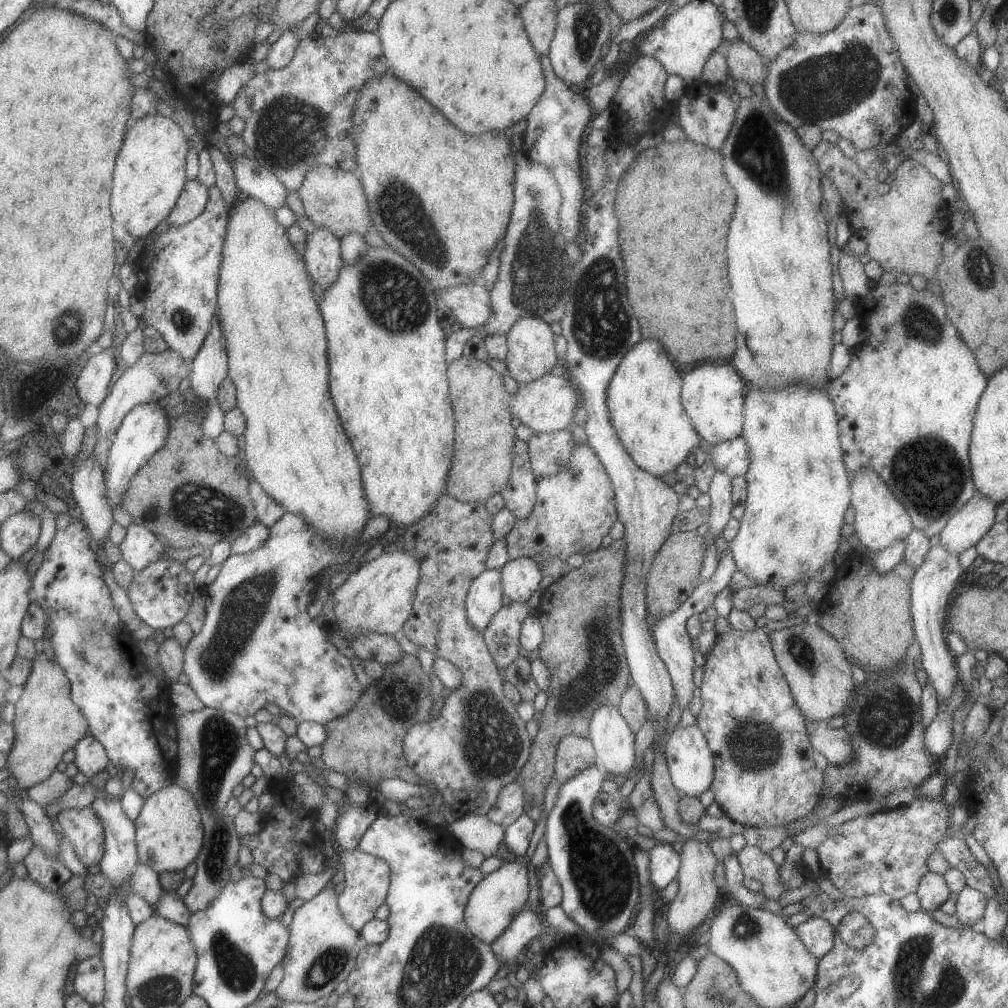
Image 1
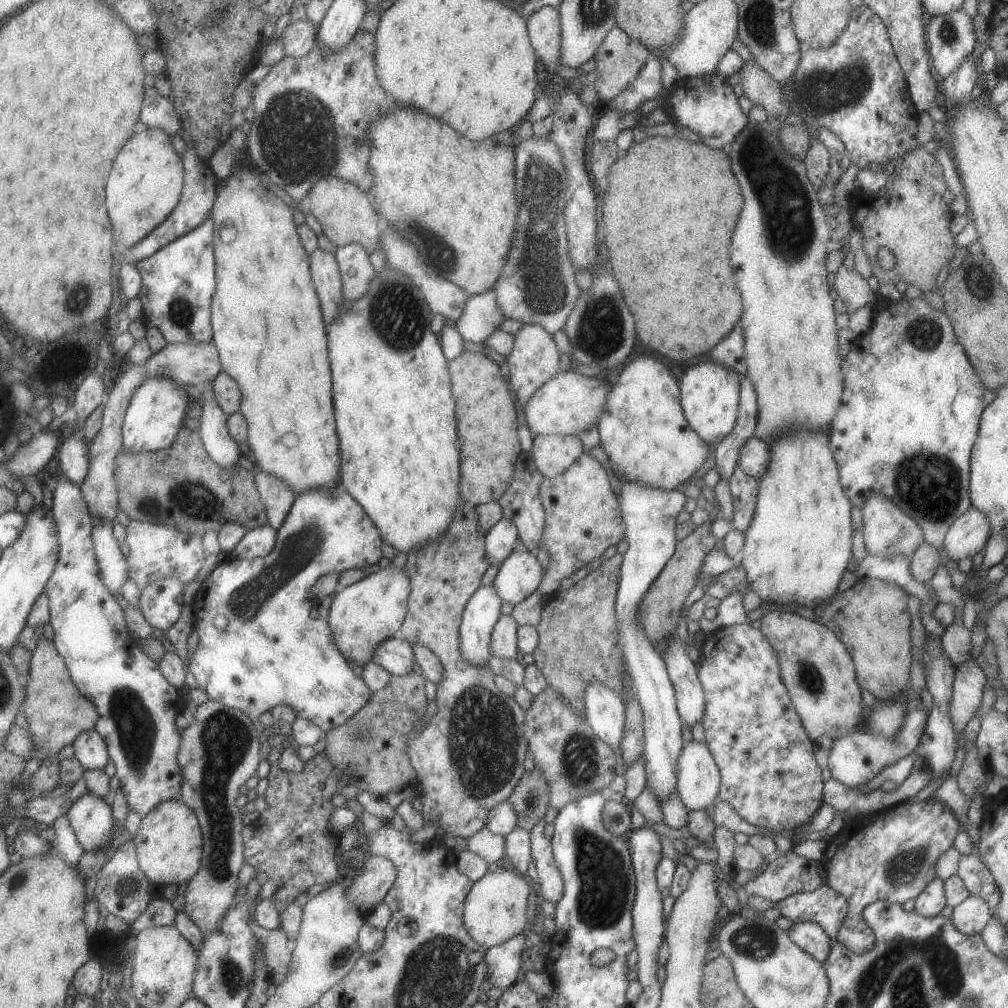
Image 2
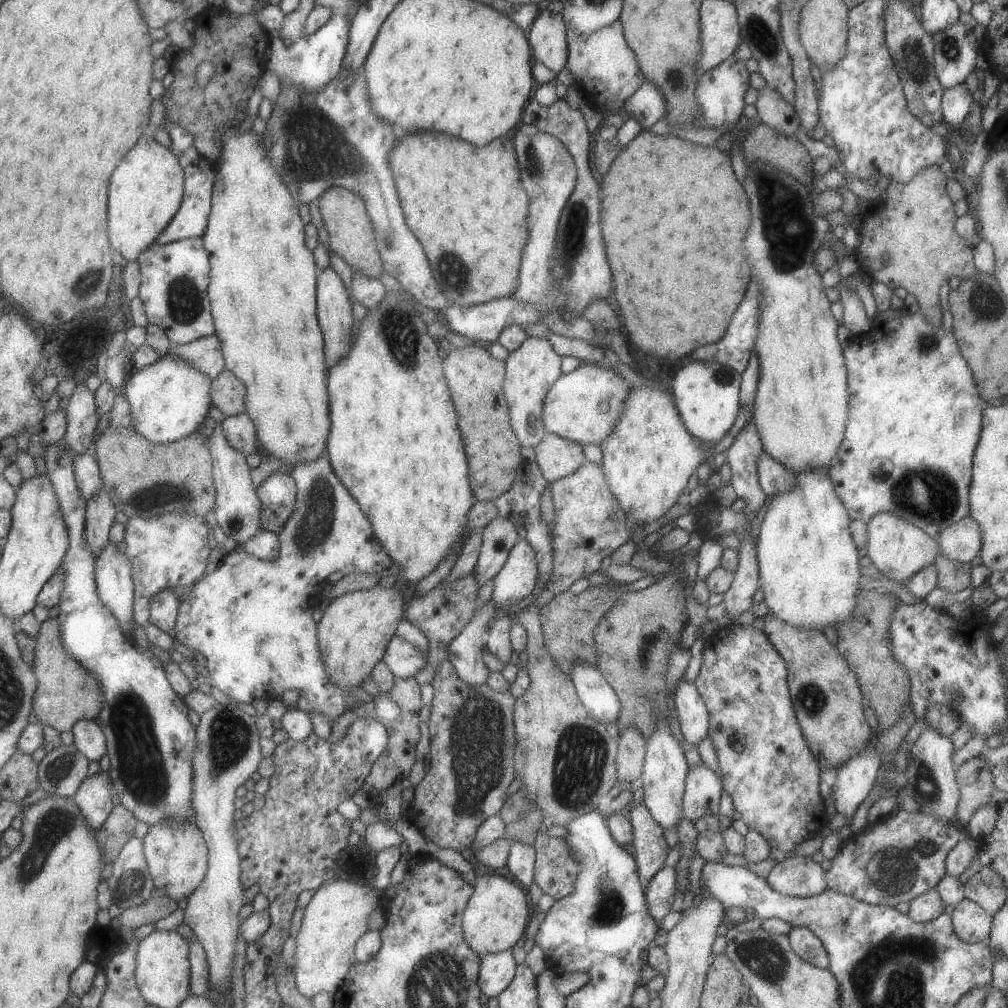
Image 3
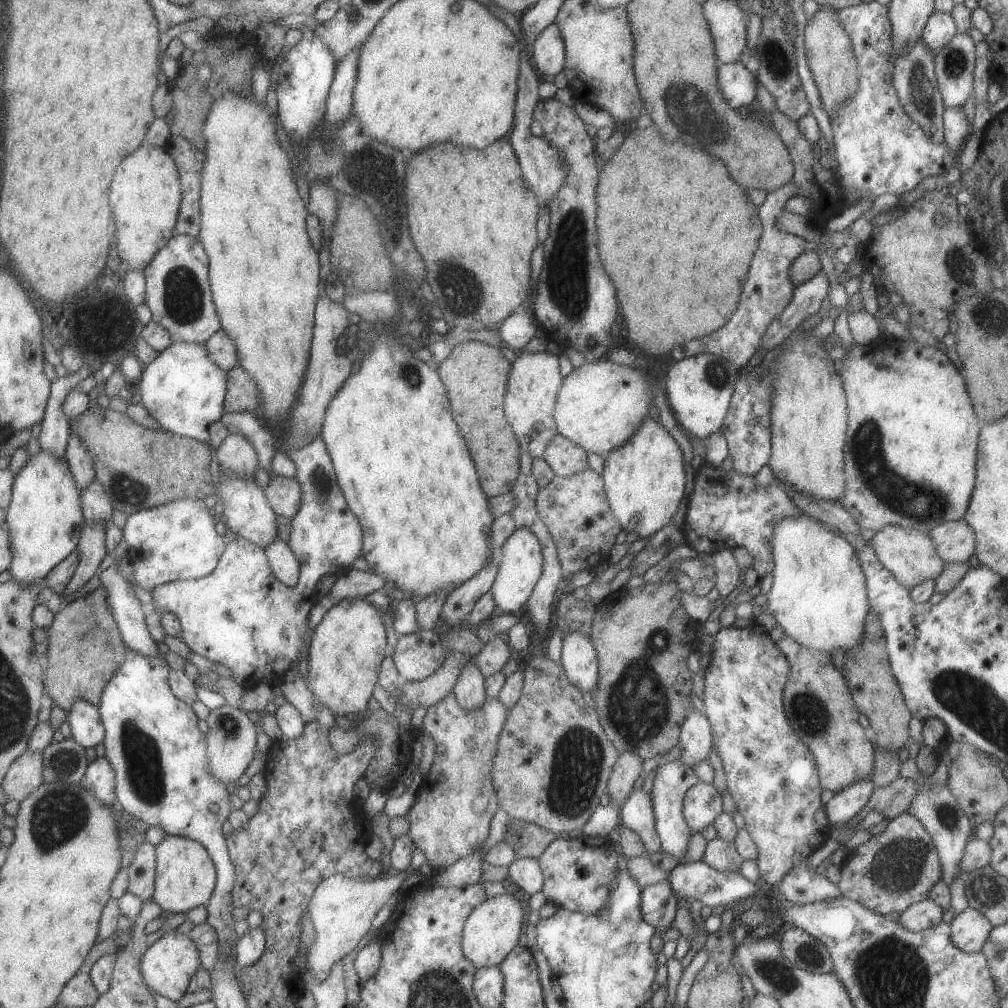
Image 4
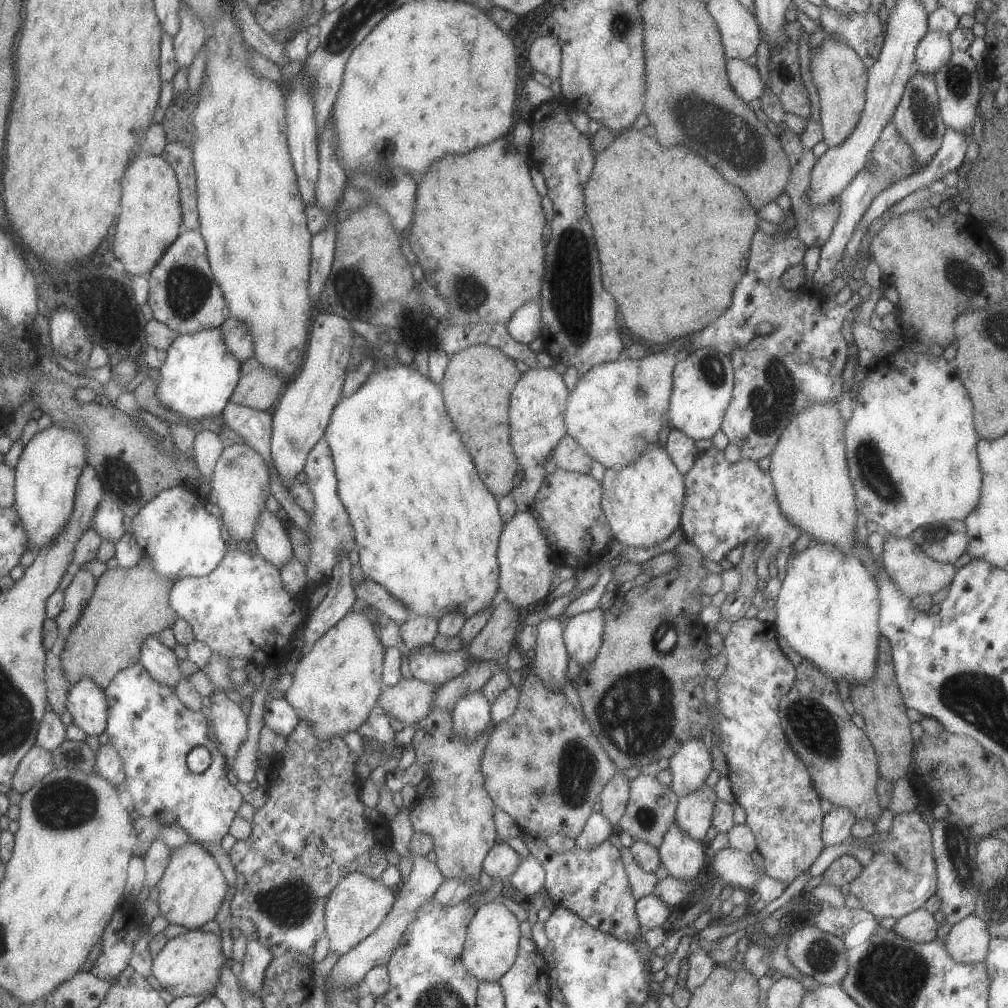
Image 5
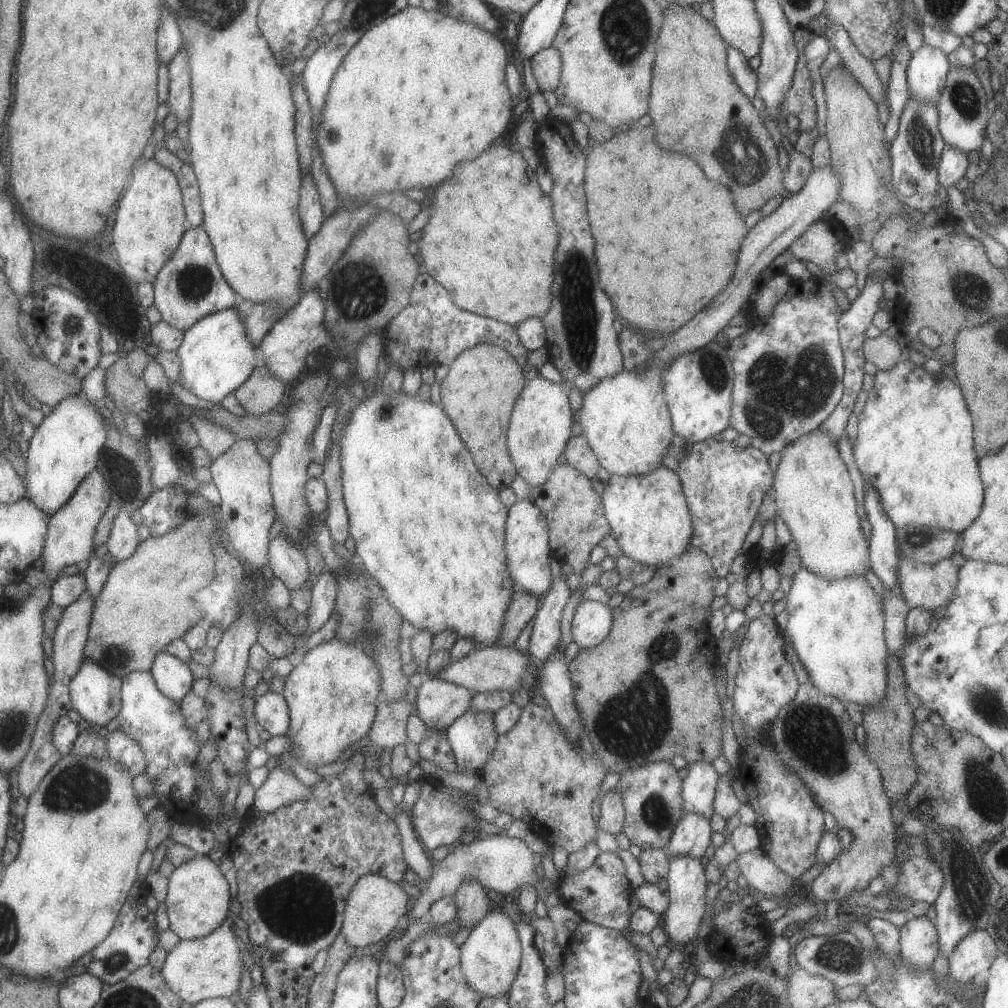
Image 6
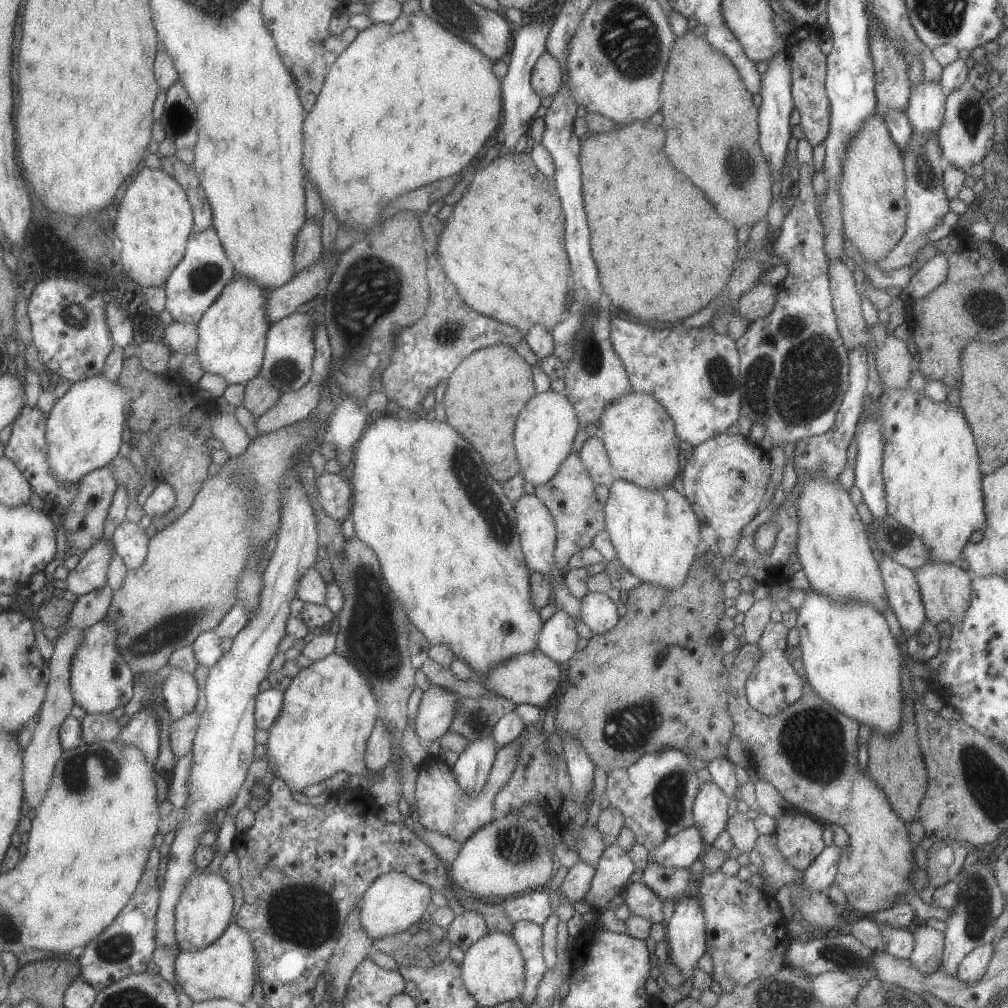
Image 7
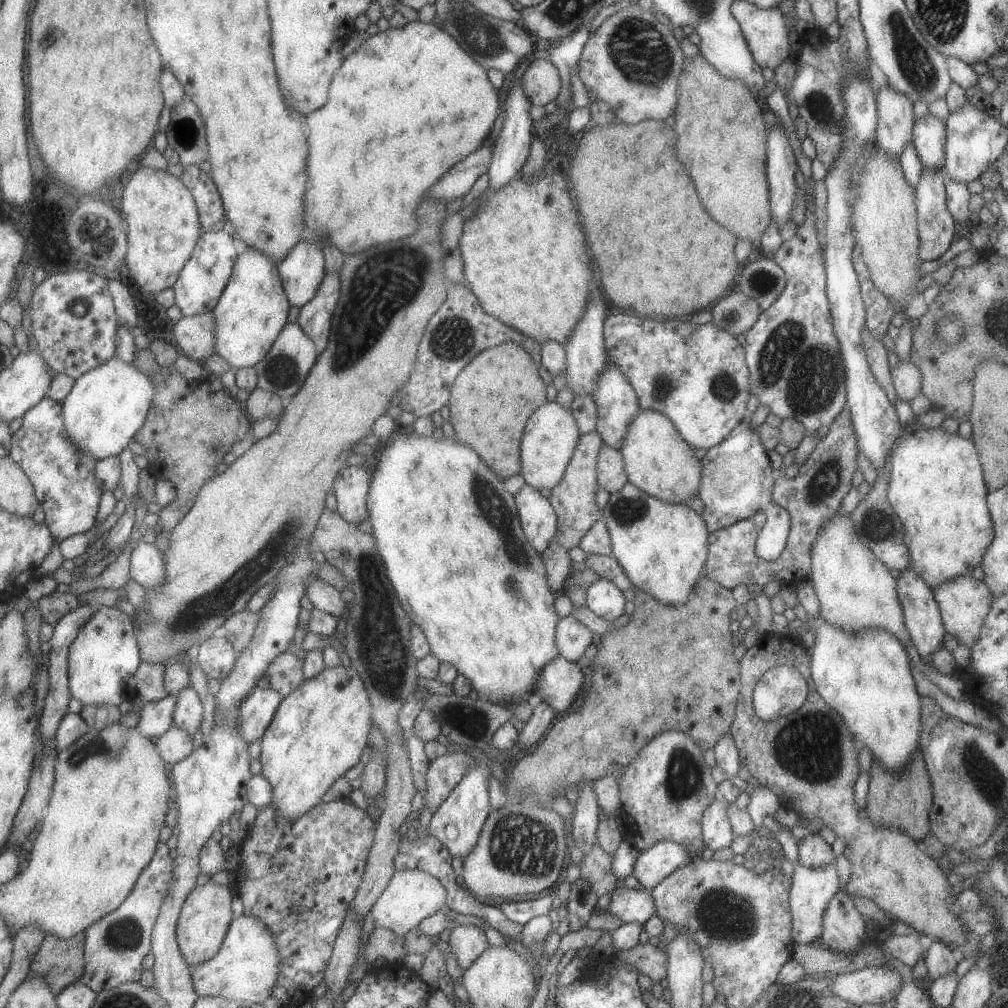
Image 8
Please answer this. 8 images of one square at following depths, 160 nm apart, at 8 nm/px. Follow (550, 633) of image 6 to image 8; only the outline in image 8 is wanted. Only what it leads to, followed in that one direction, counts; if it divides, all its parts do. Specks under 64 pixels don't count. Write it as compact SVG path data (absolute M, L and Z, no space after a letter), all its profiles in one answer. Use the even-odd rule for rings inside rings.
M573 615L560 618L555 627L558 654L570 661L582 662L585 648L591 644L594 634Z

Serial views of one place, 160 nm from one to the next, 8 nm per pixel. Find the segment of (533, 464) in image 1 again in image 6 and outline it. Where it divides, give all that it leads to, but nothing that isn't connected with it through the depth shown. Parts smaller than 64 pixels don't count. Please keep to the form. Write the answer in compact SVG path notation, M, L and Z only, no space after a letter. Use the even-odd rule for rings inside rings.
M581 435L569 436L562 454L571 468L575 468L589 480L595 477L596 471L600 468L595 454L591 452L591 448Z

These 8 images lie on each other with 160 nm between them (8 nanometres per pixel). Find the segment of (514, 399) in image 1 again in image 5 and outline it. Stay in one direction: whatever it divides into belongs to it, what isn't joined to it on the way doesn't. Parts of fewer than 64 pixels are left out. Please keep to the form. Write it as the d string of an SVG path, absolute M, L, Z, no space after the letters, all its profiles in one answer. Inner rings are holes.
M687 336L673 340L661 352L651 352L641 359L622 357L603 362L578 376L573 389L568 392L563 410L566 435L605 469L631 464L649 444L658 442L659 431L670 421L668 405L672 371L685 354L679 350L679 344L685 338Z

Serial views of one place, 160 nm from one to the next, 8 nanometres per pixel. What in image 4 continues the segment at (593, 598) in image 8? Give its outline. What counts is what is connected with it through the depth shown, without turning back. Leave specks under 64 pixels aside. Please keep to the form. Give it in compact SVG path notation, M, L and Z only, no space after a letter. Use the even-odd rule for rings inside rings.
M571 629L562 640L560 664L572 686L591 694L597 684L598 664L596 652L588 636Z

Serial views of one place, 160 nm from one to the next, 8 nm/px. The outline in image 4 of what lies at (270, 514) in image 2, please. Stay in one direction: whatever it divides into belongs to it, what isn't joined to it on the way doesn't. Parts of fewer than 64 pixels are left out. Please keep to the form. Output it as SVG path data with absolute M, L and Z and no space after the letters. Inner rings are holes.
M271 476L263 492L276 516L290 520L299 510L301 492L295 478Z

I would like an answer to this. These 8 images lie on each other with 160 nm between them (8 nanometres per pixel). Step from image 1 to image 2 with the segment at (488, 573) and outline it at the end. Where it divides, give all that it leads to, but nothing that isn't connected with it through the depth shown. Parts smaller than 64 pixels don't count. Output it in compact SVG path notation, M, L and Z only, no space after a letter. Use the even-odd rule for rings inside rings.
M481 585L464 606L458 628L459 652L474 667L483 667L489 660L490 634L501 602L493 585Z

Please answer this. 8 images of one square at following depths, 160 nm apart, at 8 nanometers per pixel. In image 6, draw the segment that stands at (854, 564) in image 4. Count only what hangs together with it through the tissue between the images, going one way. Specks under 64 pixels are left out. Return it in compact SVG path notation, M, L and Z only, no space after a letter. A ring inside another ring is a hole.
M801 567L792 577L791 588L784 596L787 624L782 634L789 639L809 680L821 694L833 696L840 702L849 702L863 708L877 706L885 696L885 658L888 654L883 636L884 613L879 596L875 596L865 576L825 580Z

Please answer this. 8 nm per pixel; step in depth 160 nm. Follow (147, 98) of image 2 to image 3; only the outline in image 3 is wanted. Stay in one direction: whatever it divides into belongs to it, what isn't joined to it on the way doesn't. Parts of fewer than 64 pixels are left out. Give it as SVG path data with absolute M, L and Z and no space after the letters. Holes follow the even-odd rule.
M159 99L150 102L150 121L149 128L163 127L168 130L171 144L168 146L171 152L177 157L179 166L184 172L183 196L169 224L158 234L157 244L162 245L179 239L189 237L200 237L206 227L207 217L210 211L210 198L212 195L212 186L215 178L215 164L202 157L194 147L192 136L179 125L169 124L166 119L164 106Z

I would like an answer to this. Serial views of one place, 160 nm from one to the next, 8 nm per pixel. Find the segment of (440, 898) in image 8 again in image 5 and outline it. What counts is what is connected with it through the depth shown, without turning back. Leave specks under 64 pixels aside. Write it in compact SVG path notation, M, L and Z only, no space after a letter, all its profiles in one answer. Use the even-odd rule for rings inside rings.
M345 874L329 892L323 906L323 926L329 940L329 951L346 954L365 936L369 936L383 922L383 916L391 910L397 894L378 880L367 878L363 874Z

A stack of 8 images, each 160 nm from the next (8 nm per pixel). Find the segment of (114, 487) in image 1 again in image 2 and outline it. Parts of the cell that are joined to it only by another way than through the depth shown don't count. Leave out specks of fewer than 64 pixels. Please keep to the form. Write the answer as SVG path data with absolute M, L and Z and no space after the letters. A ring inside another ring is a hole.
M169 377L146 378L135 387L130 396L122 420L122 444L137 451L156 451L173 444L179 429L183 427L183 419L187 419L187 403L189 396L183 387L176 385Z

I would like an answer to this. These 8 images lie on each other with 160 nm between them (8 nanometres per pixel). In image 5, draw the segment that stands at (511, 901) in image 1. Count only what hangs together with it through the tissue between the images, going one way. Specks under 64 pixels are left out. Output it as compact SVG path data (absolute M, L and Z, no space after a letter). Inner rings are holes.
M483 903L475 910L467 925L461 959L465 970L477 978L478 982L498 982L509 970L521 938L519 924L520 921L500 903Z

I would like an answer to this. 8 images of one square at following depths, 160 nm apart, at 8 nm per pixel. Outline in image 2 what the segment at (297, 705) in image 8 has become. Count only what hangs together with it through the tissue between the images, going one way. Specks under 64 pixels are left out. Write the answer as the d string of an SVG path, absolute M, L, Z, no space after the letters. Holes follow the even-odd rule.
M391 565L343 589L339 588L325 619L339 654L359 666L371 661L378 644L398 635L406 615L409 593L410 580L405 570L393 570Z

